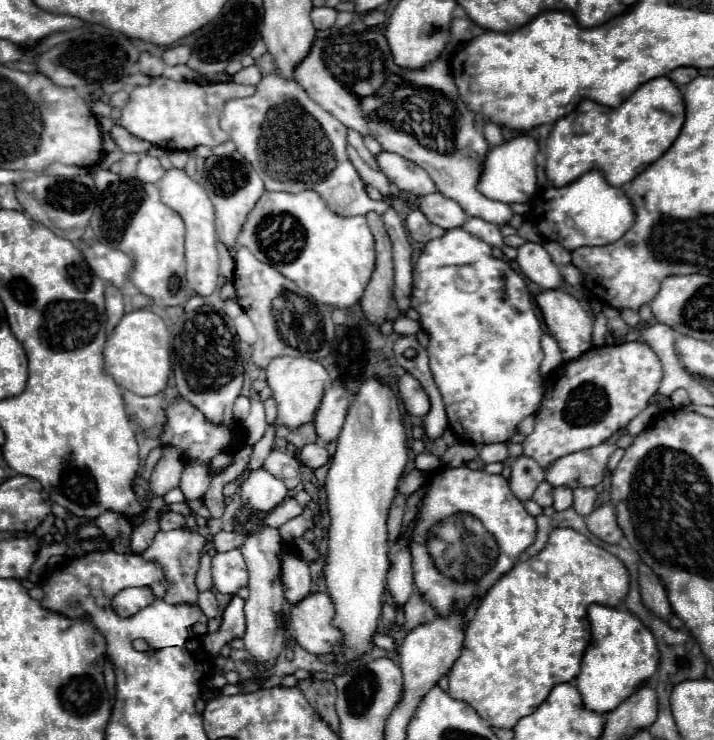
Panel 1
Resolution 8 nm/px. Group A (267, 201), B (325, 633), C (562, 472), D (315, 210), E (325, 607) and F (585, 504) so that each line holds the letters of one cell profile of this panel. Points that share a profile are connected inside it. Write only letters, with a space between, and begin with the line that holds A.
A D
B E
C
F

